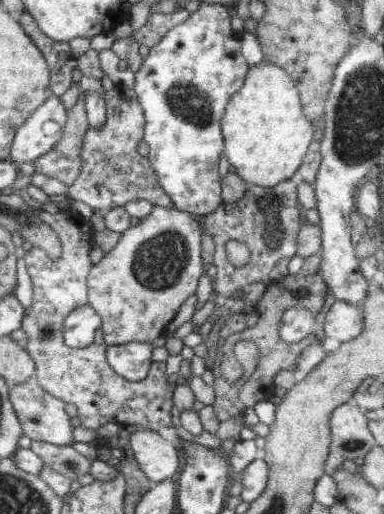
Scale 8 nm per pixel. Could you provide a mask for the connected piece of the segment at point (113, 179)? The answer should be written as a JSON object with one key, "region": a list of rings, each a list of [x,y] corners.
{"region":[[[117,85],[105,91],[107,120],[101,128],[88,127],[80,148],[81,173],[68,188],[67,197],[85,202],[94,210],[106,212],[131,202],[148,200],[151,204],[174,207],[155,176],[148,157],[137,151],[144,137],[145,118],[137,94],[127,86]]]}

